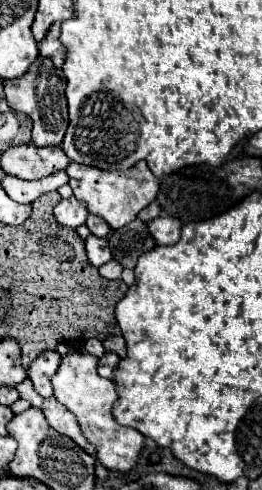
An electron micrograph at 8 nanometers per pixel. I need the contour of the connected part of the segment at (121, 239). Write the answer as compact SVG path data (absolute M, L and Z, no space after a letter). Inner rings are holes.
M134 219L122 229L116 229L108 235L112 257L126 269L134 269L138 257L156 247L154 237L150 235L144 221Z

